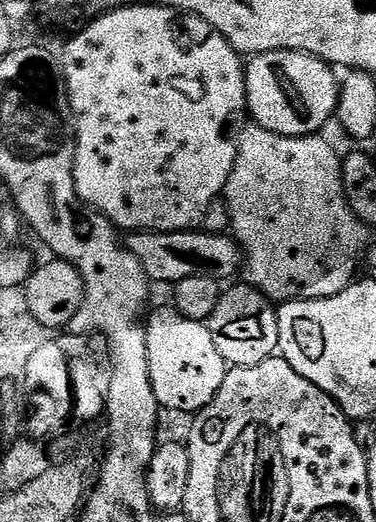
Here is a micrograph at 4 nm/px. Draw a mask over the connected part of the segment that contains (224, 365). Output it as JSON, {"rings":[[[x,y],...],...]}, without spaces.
{"rings":[[[167,306],[161,307],[160,310],[152,309],[145,322],[149,376],[153,384],[153,392],[164,411],[176,410],[179,414],[194,416],[210,404],[213,396],[217,396],[217,392],[221,392],[221,384],[225,384],[229,363],[223,359],[221,352],[217,352],[217,344],[213,344],[211,327],[208,323],[189,320],[189,316],[181,316],[179,310]]]}

